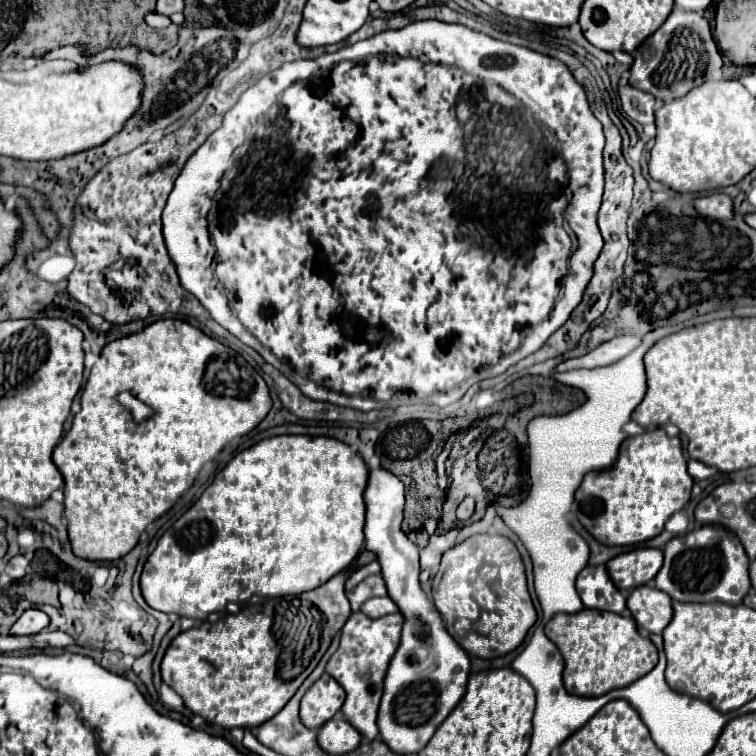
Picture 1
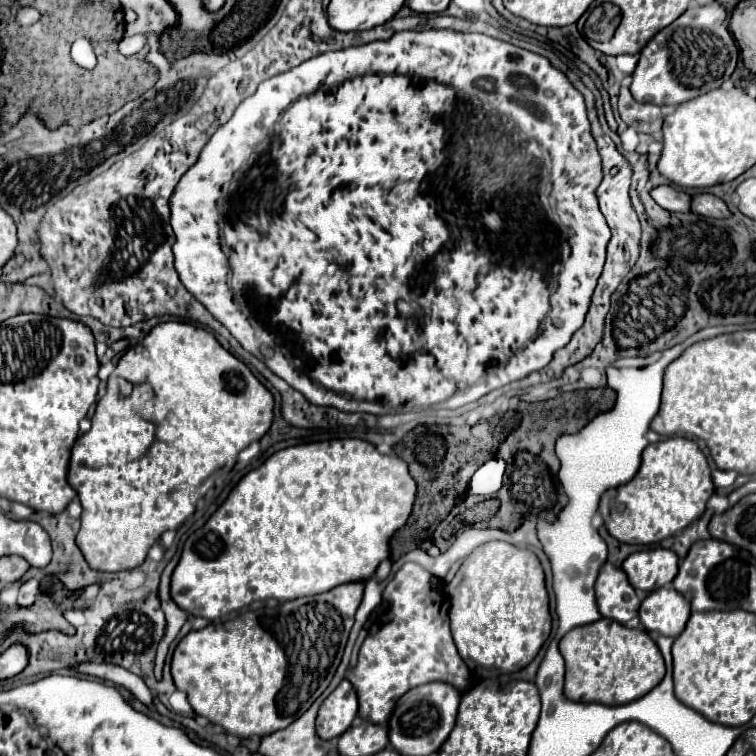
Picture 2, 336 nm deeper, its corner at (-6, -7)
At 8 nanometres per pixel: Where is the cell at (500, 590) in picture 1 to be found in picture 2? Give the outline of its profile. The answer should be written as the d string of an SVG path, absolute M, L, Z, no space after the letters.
M488 541L476 547L460 565L464 573L460 585L450 597L450 625L454 643L460 657L466 663L478 663L482 667L498 667L502 671L524 669L540 651L550 635L552 619L548 611L548 595L544 585L544 571L538 557L530 549L520 549L506 541Z

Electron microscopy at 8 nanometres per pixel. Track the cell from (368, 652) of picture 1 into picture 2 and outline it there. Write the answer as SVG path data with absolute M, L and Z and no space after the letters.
M406 563L384 589L384 599L390 603L386 615L368 631L356 667L350 667L346 677L358 693L358 715L370 723L386 723L394 703L408 689L430 681L444 681L464 691L472 685L472 675L452 641L448 623L448 597L430 591L430 573L416 563Z

